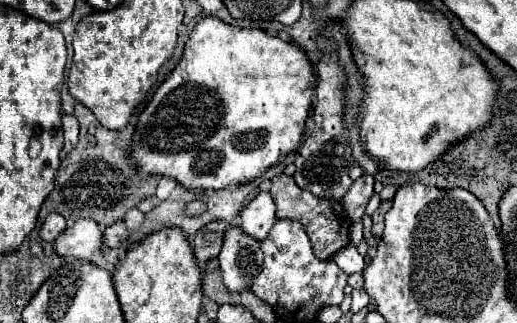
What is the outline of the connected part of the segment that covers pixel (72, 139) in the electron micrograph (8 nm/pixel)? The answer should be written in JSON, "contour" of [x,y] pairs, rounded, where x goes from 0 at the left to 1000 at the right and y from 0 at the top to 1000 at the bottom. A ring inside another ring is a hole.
{"contour":[[[122,353],[122,359],[118,359],[118,378],[122,378],[122,415],[126,415],[126,452],[122,452],[122,471],[133,477],[133,471],[149,452],[153,384],[149,384],[149,372],[145,372],[137,353]]]}

